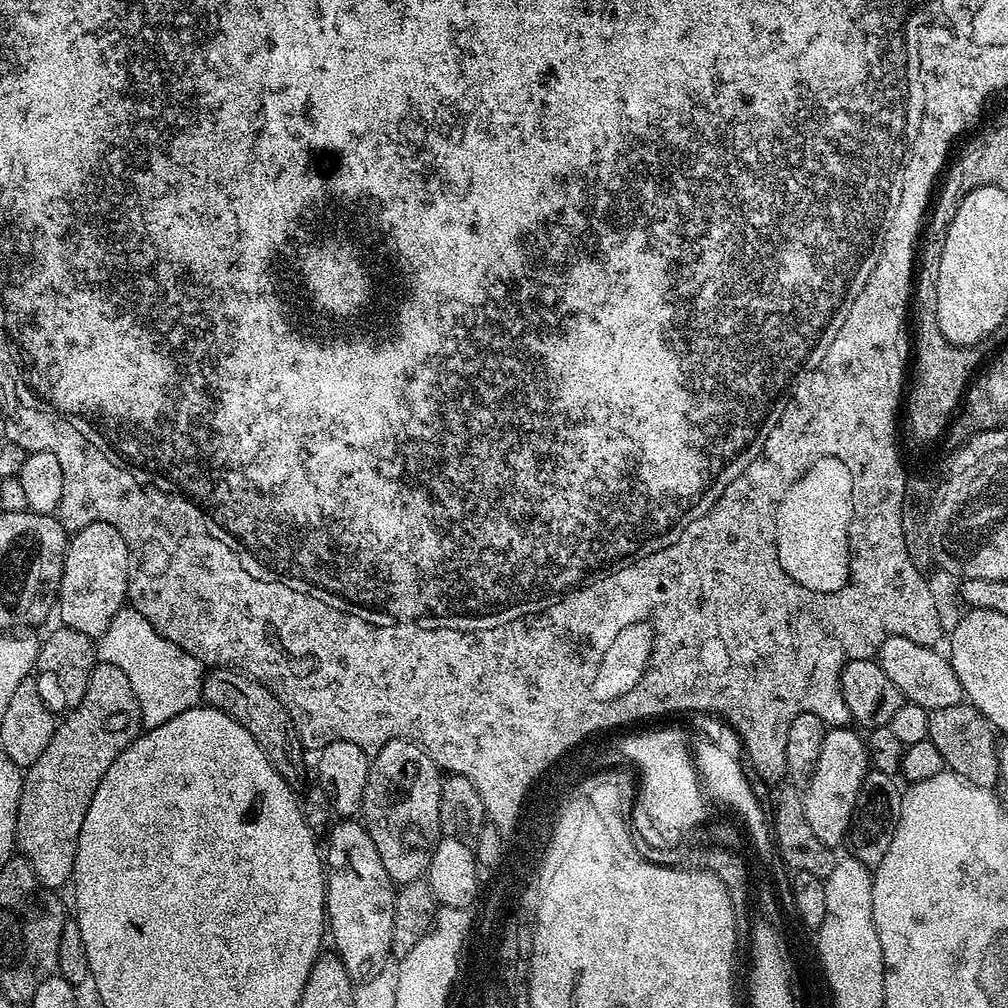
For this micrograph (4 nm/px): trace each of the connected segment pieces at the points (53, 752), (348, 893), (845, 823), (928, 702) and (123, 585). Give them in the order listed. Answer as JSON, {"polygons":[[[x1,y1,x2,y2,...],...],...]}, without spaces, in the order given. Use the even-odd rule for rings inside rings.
{"polygons":[[[97,663,82,702,57,723,50,746,42,750,42,758,24,772,15,847,34,870,37,881,48,887,45,889,60,890,56,888,71,881,78,834,82,818,90,810,90,798,94,798,102,774,110,770,118,754,130,747,141,732,140,707,126,674,113,664]],[[344,818,333,823,326,836,327,842,324,906,330,944,332,940,333,946,336,947,333,948,335,955,339,956,342,966,346,966,346,974,350,974,353,982,371,980,381,975,380,967,390,960,397,889,394,887,394,881,390,878,386,866,382,866,382,862,378,858,378,850,374,846,374,841,370,839,370,834,364,829,363,823,352,818]],[[852,726,828,728,825,731,822,754,818,754,818,766,814,766,814,774,802,792,810,830,814,830,815,836,820,836,825,846,833,850,845,843,848,828,852,824,854,806,858,802,858,790,864,775,870,771,868,746,865,737,859,734]],[[898,635,886,638,878,653,878,662,882,670,886,670,886,678,898,686,905,701,928,712,943,710,945,706,954,706,965,699,962,682,958,682,958,674,954,674,952,661,943,651,935,652,932,648,935,647,921,641,910,642,910,638]],[[90,522,90,526,82,526,77,532,71,533,68,549,64,555,62,566,62,578,60,579,60,590,58,593,58,612,60,608,60,621,63,627,70,630,78,630,78,634,98,638,106,634,106,626,114,619,114,614,125,607,128,598,128,577,130,575,130,553,128,544,106,522]]]}

